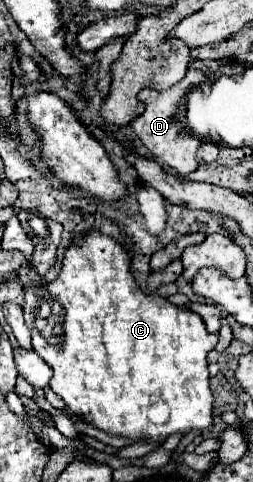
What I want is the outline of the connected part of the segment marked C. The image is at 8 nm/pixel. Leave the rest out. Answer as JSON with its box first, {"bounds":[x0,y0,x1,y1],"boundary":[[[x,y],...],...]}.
{"bounds":[23,229,219,441],"boundary":[[[91,229],[85,235],[73,235],[71,245],[65,251],[65,259],[63,259],[63,269],[59,273],[59,277],[51,283],[37,283],[27,287],[25,293],[25,303],[23,303],[23,315],[25,315],[25,323],[33,335],[33,349],[37,351],[37,355],[41,355],[41,359],[45,359],[51,367],[53,367],[53,377],[51,377],[51,389],[63,397],[63,401],[69,405],[69,409],[73,413],[81,413],[83,421],[111,433],[111,435],[125,435],[131,441],[165,441],[169,435],[173,433],[187,433],[191,429],[209,429],[213,425],[213,393],[209,389],[209,369],[207,369],[207,353],[211,349],[215,349],[219,337],[209,333],[205,329],[203,319],[189,311],[187,307],[177,307],[173,305],[167,297],[157,295],[157,293],[147,293],[143,291],[133,273],[131,273],[131,255],[127,253],[125,245],[121,245],[119,241],[115,241],[109,235],[103,235],[99,229]]]}

